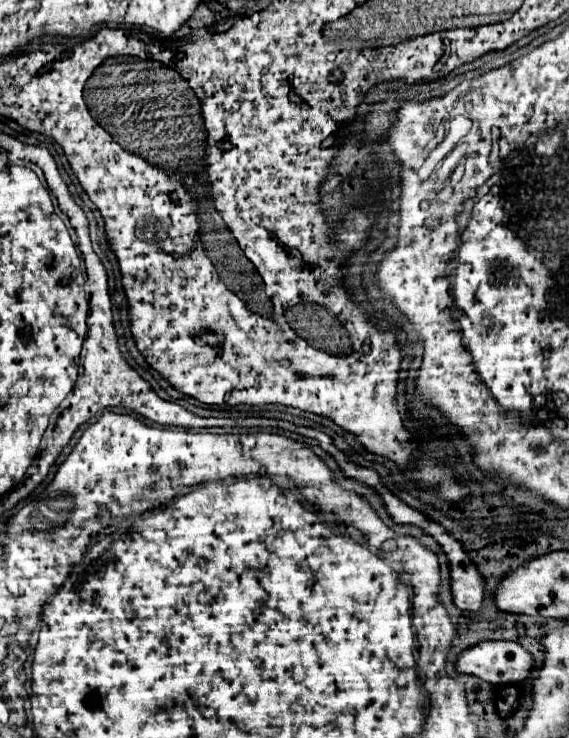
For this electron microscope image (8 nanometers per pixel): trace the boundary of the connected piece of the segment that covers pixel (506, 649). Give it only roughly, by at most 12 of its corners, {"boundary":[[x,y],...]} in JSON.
{"boundary":[[482,641],[460,673],[498,687],[526,681],[532,655],[514,641]]}

